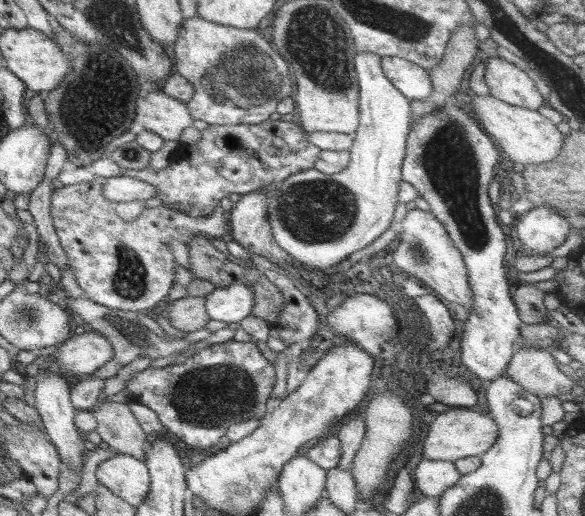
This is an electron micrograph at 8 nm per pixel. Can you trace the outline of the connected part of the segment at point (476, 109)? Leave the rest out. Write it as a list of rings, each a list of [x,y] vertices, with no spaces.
[[[475,96],[471,100],[471,115],[491,140],[499,146],[507,158],[519,164],[541,164],[559,156],[565,136],[557,130],[556,124],[543,117],[538,111],[515,107],[491,96]]]

